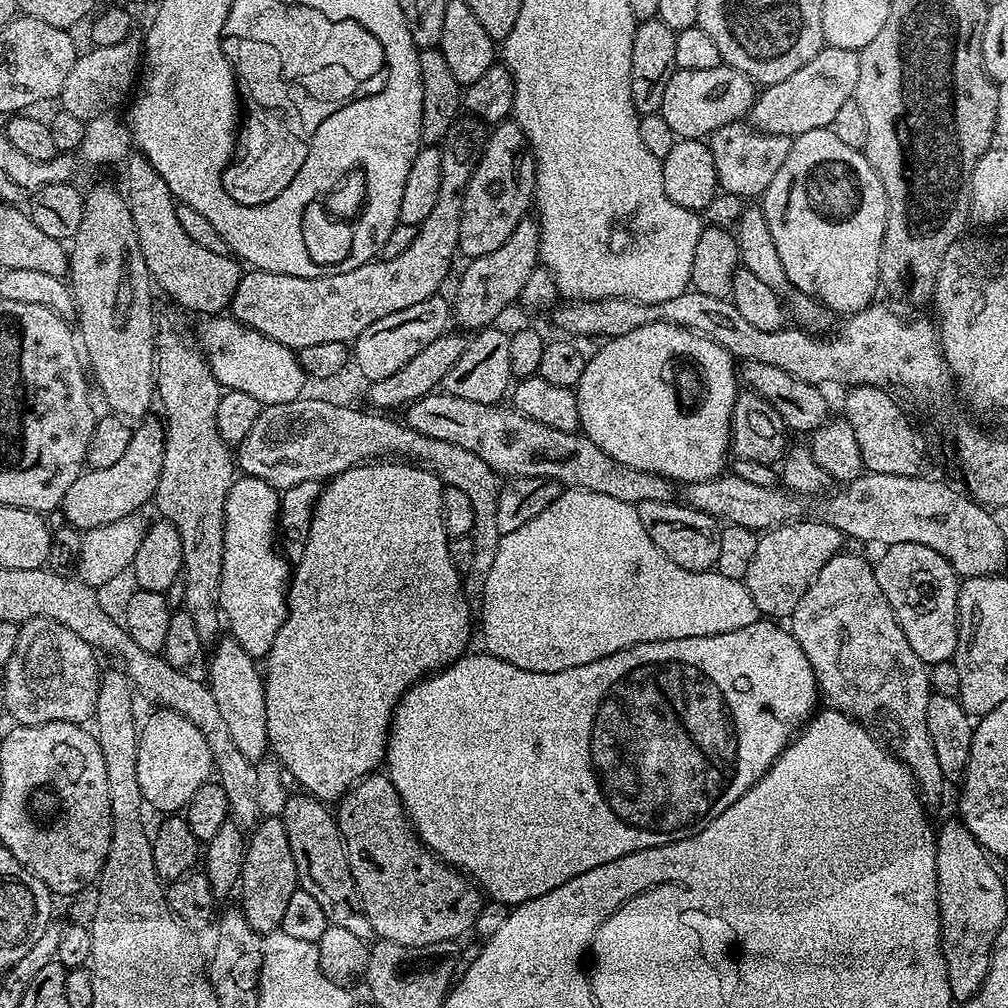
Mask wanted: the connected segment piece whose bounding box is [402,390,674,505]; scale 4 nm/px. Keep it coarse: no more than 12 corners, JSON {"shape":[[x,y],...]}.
{"shape":[[437,390],[407,405],[419,434],[500,478],[554,478],[635,505],[668,477],[610,458],[579,431]]}

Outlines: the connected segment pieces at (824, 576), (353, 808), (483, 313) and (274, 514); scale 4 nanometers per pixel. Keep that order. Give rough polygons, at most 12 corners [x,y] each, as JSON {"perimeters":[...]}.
{"perimeters":[[[845,551],[790,613],[819,695],[910,769],[946,777],[929,669],[876,569]],[[386,774],[334,815],[379,939],[475,929],[479,887],[422,843]],[[540,221],[473,256],[454,320],[479,330],[515,305],[540,264]],[[245,474],[224,507],[217,603],[267,657],[288,615],[279,491]]]}

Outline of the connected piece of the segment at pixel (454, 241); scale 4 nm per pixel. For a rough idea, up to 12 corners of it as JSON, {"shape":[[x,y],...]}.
{"shape":[[461,115],[398,258],[318,278],[248,270],[232,319],[282,346],[348,344],[441,291],[490,128]]}

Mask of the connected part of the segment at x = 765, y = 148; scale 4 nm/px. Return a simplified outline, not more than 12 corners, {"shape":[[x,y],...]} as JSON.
{"shape":[[743,119],[707,141],[723,191],[768,191],[793,137]]}

